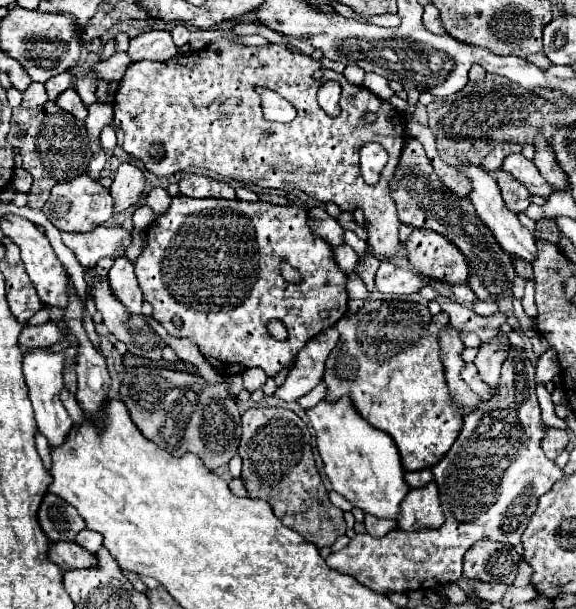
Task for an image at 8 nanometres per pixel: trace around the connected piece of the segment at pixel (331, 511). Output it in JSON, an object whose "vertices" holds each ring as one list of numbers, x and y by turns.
{"vertices":[[283,407,247,409,241,417,243,435,239,455,243,459,241,479,247,487,247,497,265,499,273,513,307,541,321,547,331,547,337,537,345,535,343,511,331,505,327,489,315,467,311,451,311,435,299,415]]}

